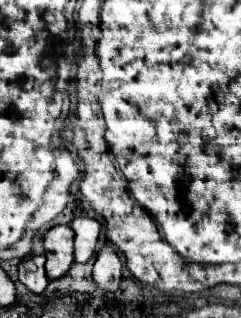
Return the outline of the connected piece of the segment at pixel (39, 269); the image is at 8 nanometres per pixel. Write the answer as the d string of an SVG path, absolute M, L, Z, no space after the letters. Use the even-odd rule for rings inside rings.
M45 255L23 259L19 265L19 281L33 293L41 295L49 283L45 275Z

